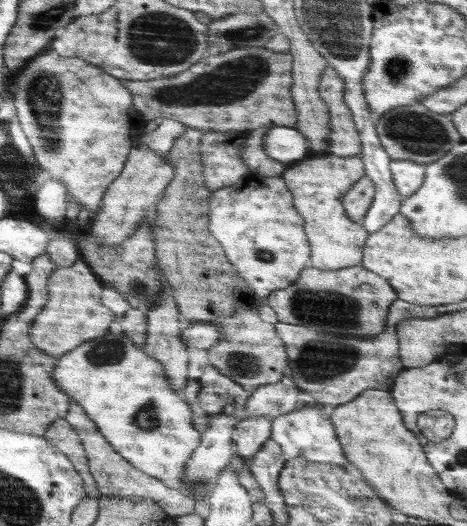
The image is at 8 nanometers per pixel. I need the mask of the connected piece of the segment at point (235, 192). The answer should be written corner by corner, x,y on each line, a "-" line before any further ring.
249,172
234,185
218,188
209,195
208,232
217,240
228,262
236,268
238,276
252,292
254,302
266,300
274,291
290,286
309,265
310,247
303,228
304,221
295,210
291,191
282,175
268,177

